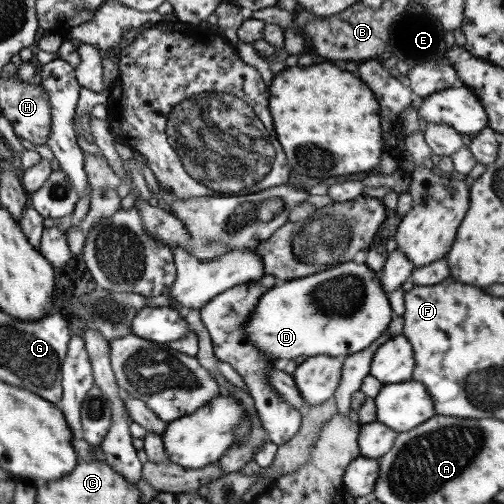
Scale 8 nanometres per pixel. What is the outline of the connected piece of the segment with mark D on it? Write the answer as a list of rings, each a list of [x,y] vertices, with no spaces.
[[[348,261],[336,268],[304,278],[288,281],[278,279],[277,284],[259,298],[256,309],[244,323],[244,330],[246,338],[250,339],[258,350],[263,350],[271,359],[283,364],[298,356],[347,357],[358,353],[376,344],[380,337],[386,336],[393,318],[389,297],[382,290],[378,274],[364,263]]]

